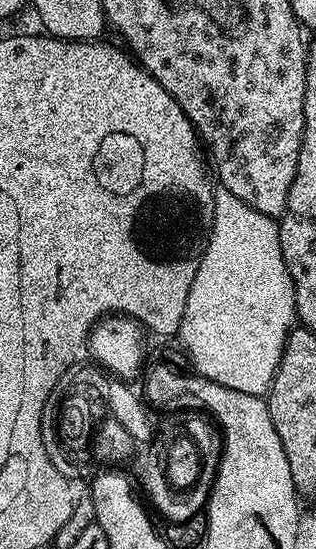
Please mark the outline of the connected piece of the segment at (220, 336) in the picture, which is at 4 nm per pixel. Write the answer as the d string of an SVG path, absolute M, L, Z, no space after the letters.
M215 186L214 227L206 243L206 252L196 269L192 289L188 289L188 305L184 305L180 340L188 363L194 366L191 368L197 374L228 389L236 389L236 393L265 396L269 392L284 353L286 338L296 323L294 282L288 273L288 265L284 265L278 224L275 216L252 209L252 205L240 201L240 197L227 187Z

